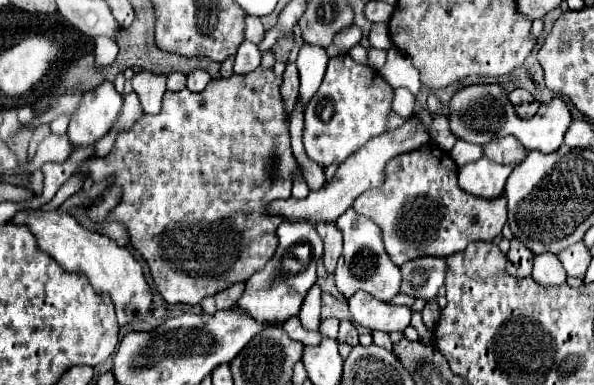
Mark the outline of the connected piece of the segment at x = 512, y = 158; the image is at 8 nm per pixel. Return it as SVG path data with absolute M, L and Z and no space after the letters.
M505 137L485 145L485 155L501 165L515 165L525 159L527 149L515 137Z

